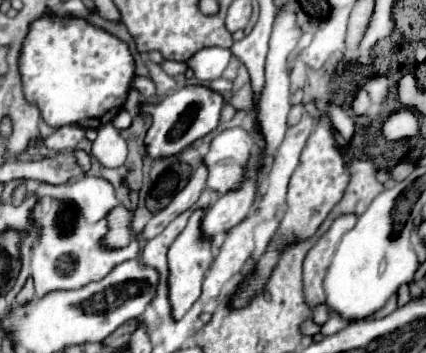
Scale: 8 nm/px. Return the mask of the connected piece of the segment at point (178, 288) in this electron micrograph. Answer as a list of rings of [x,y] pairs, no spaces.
[[[194,209],[188,219],[188,225],[176,237],[176,241],[172,243],[172,247],[168,251],[168,267],[170,267],[170,281],[168,283],[170,283],[170,303],[172,303],[174,319],[180,319],[194,305],[194,301],[200,297],[204,273],[214,259],[212,257],[212,241],[206,239],[202,233],[202,217],[204,217],[204,209]]]

